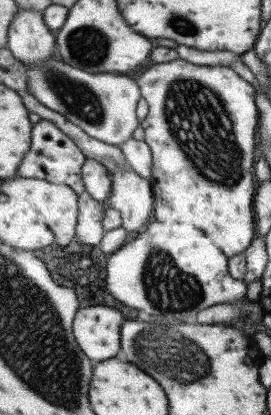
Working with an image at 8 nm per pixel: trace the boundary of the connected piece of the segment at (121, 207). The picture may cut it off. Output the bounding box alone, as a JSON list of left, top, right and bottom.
[107,168,153,237]

